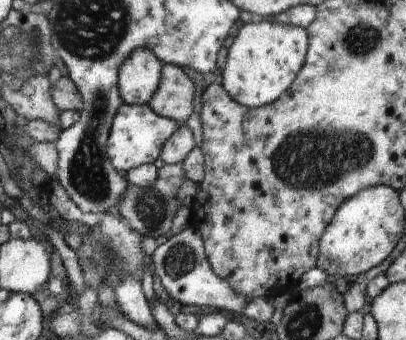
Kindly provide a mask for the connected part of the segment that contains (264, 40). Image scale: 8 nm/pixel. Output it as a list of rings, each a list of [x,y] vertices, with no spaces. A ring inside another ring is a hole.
[[[270,18],[255,19],[249,24],[243,24],[239,34],[228,45],[227,58],[222,66],[223,76],[221,76],[221,85],[233,100],[242,106],[249,108],[259,108],[277,101],[281,94],[288,92],[297,74],[307,63],[308,56],[308,32],[303,27],[287,26],[277,24]]]

